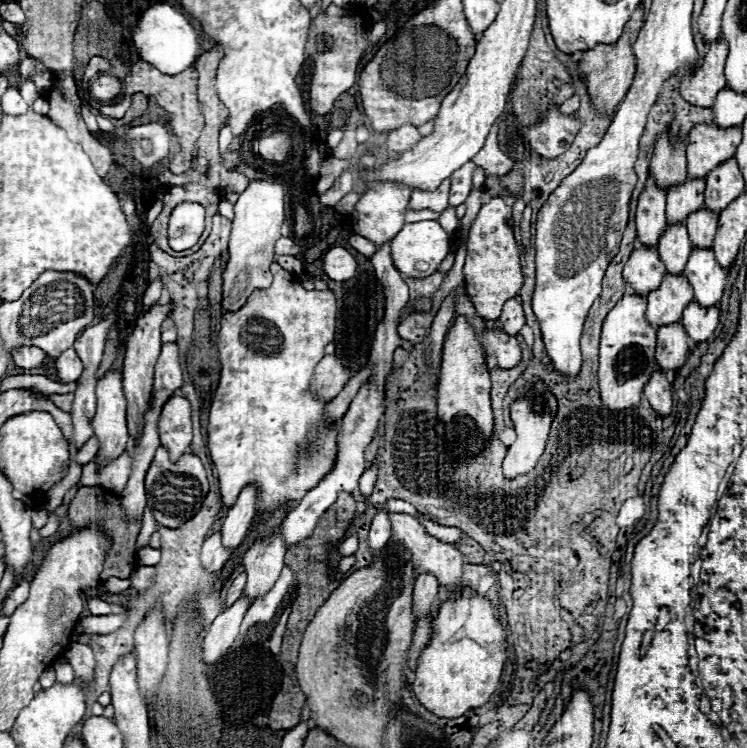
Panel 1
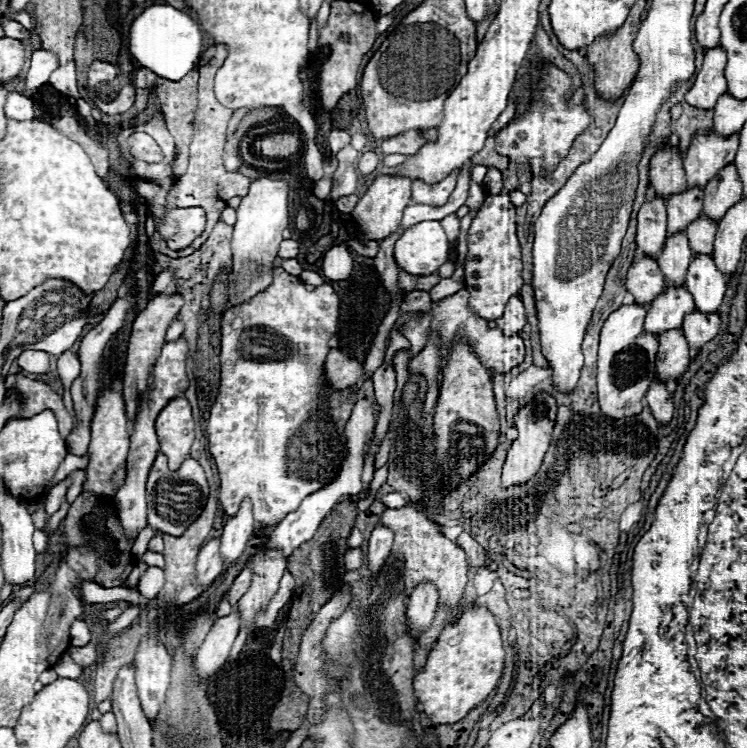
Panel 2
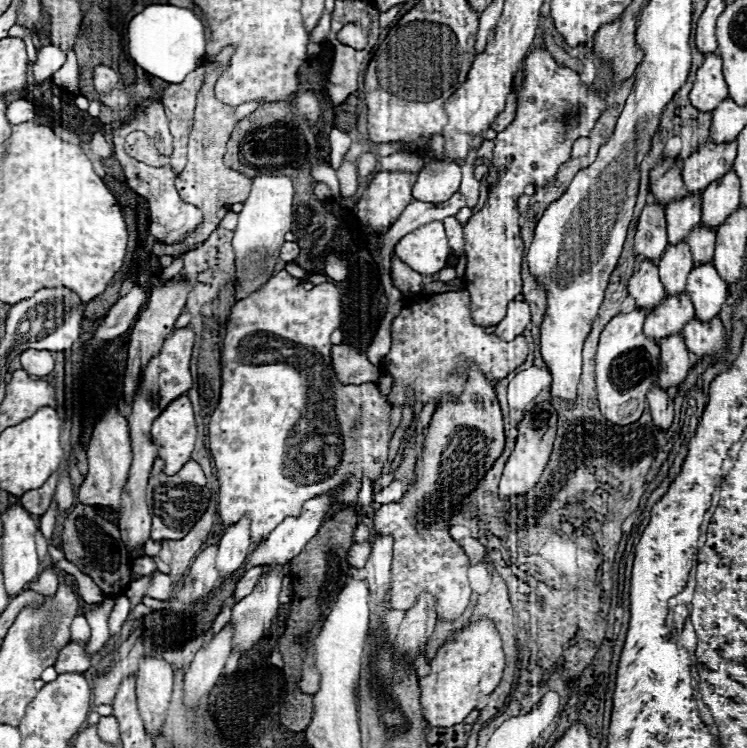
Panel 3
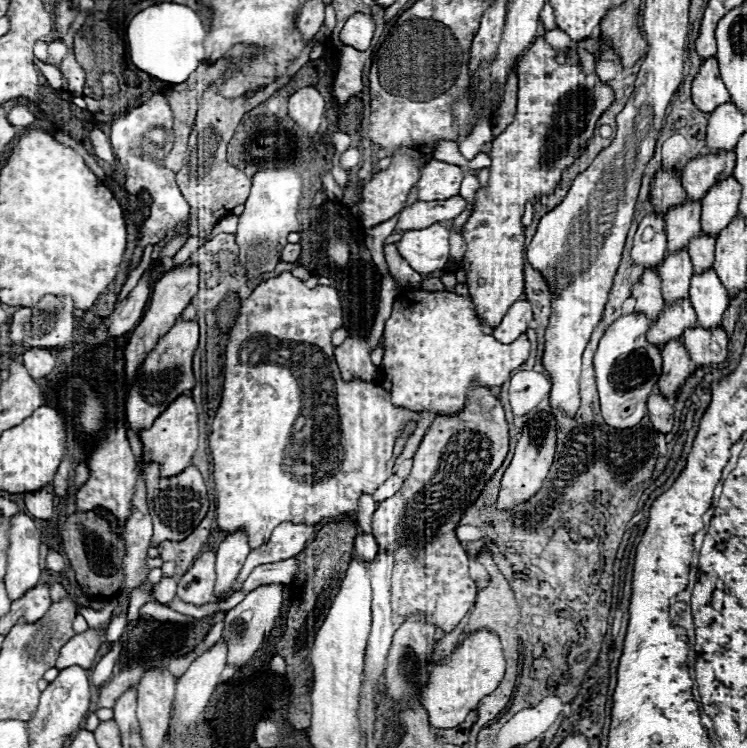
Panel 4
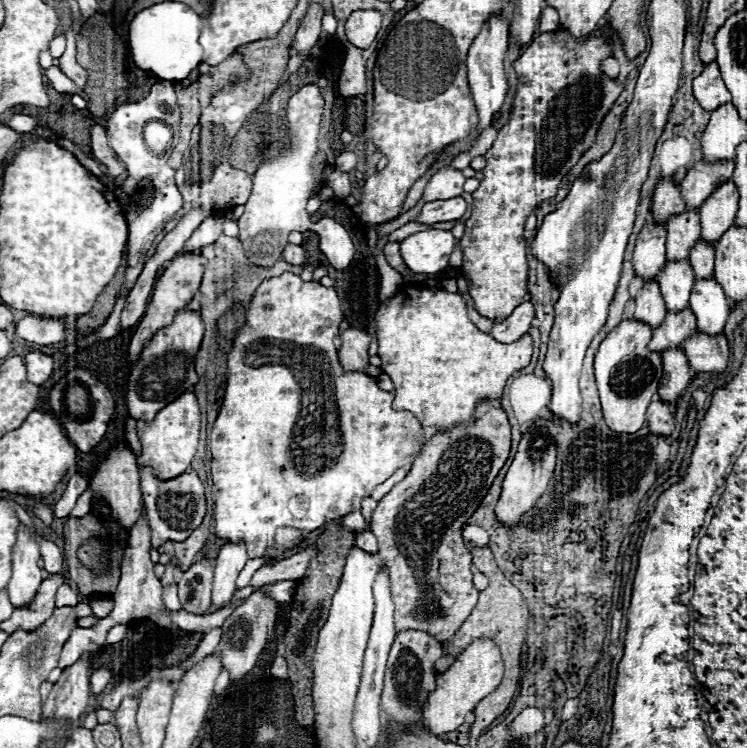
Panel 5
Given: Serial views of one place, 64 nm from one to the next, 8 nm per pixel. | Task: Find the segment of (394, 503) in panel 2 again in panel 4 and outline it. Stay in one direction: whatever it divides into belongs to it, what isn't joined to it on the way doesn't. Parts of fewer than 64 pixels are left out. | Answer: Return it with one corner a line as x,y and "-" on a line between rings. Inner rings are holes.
394,474
394,476
390,476
374,494
372,494
372,498
376,500
376,502
384,502
386,498
390,498
390,496
394,496
396,492
400,492
400,488
402,488
402,478
398,476
398,474

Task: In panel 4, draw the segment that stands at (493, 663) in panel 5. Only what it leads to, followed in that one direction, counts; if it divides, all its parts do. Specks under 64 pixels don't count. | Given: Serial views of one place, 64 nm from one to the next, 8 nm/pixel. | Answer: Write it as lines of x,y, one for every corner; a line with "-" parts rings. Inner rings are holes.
476,630
464,636
456,648
446,656
444,664
436,664
430,672
428,684
422,688
422,706
428,712
430,726
456,728
464,722
468,712
476,710
480,700
492,694
504,678
504,656
500,638
488,630

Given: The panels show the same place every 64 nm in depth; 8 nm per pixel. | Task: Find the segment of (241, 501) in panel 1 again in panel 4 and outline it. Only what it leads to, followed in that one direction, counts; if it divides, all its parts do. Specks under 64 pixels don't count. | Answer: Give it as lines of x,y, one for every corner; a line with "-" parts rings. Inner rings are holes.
244,530
228,534
216,550
216,596
232,590
232,584
248,556
248,536

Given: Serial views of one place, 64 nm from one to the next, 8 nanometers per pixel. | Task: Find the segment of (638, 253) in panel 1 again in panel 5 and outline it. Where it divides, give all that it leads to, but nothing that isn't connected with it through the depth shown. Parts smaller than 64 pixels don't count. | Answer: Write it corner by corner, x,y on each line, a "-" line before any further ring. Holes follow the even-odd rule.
646,280
636,294
636,312
634,318
650,324
652,328
660,326
666,316
666,304
662,300
656,280

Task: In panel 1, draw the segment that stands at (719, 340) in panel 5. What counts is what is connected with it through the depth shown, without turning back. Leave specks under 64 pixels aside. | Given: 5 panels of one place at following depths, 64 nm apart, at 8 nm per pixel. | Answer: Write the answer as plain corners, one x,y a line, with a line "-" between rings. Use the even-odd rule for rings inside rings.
692,300
692,304
684,308
682,324
694,342
704,342
714,334
718,326
718,316
720,316
718,308
700,308
700,304

